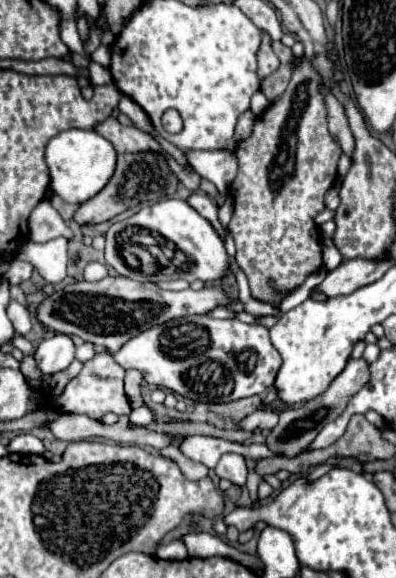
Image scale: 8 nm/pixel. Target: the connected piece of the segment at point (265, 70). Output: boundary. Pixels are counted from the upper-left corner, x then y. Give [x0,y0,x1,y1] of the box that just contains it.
[257,33,279,79]

